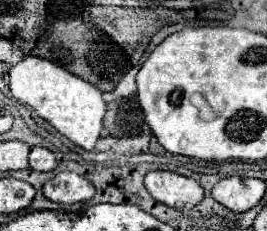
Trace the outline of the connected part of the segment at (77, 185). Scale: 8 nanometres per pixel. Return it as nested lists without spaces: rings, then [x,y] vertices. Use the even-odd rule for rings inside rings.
[[[70,171],[56,173],[44,185],[44,195],[50,201],[66,203],[66,205],[78,203],[78,201],[88,201],[94,197],[94,191],[96,191],[94,185],[86,177],[70,173]]]

